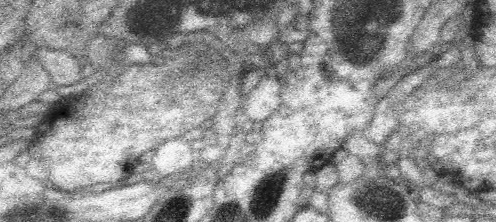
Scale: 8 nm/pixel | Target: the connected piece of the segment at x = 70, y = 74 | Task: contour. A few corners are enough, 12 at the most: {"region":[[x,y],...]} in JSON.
{"region":[[35,49],[56,85],[80,87],[84,60],[64,50]]}

